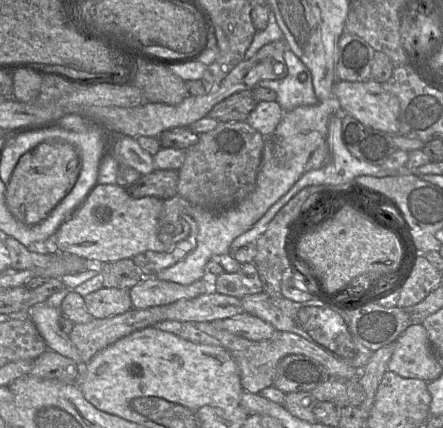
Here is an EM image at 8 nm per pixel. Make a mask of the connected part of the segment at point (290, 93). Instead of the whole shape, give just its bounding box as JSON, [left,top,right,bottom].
[259,48,317,112]

